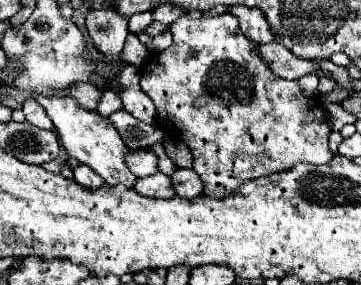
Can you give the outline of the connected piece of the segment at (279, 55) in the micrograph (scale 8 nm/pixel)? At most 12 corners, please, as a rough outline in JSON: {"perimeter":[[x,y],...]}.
{"perimeter":[[278,42],[260,46],[272,72],[286,80],[316,74],[314,60],[300,60]]}

